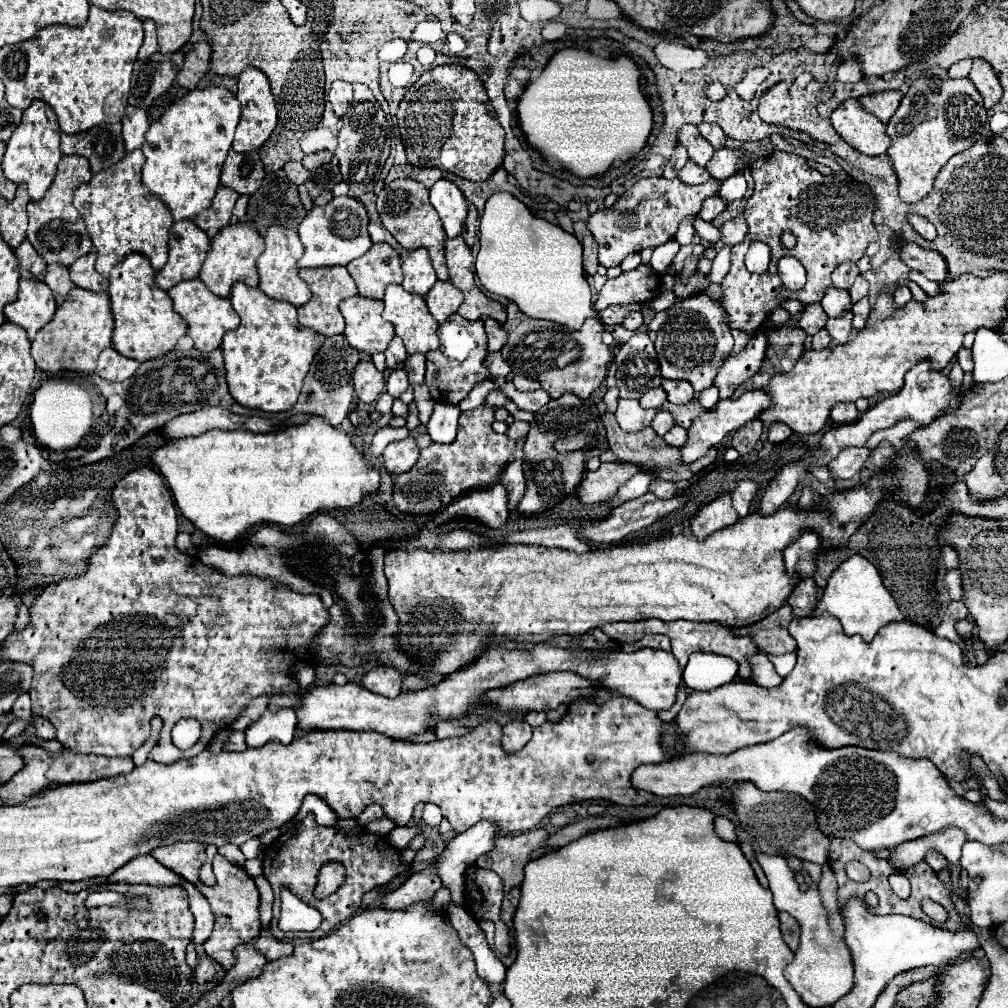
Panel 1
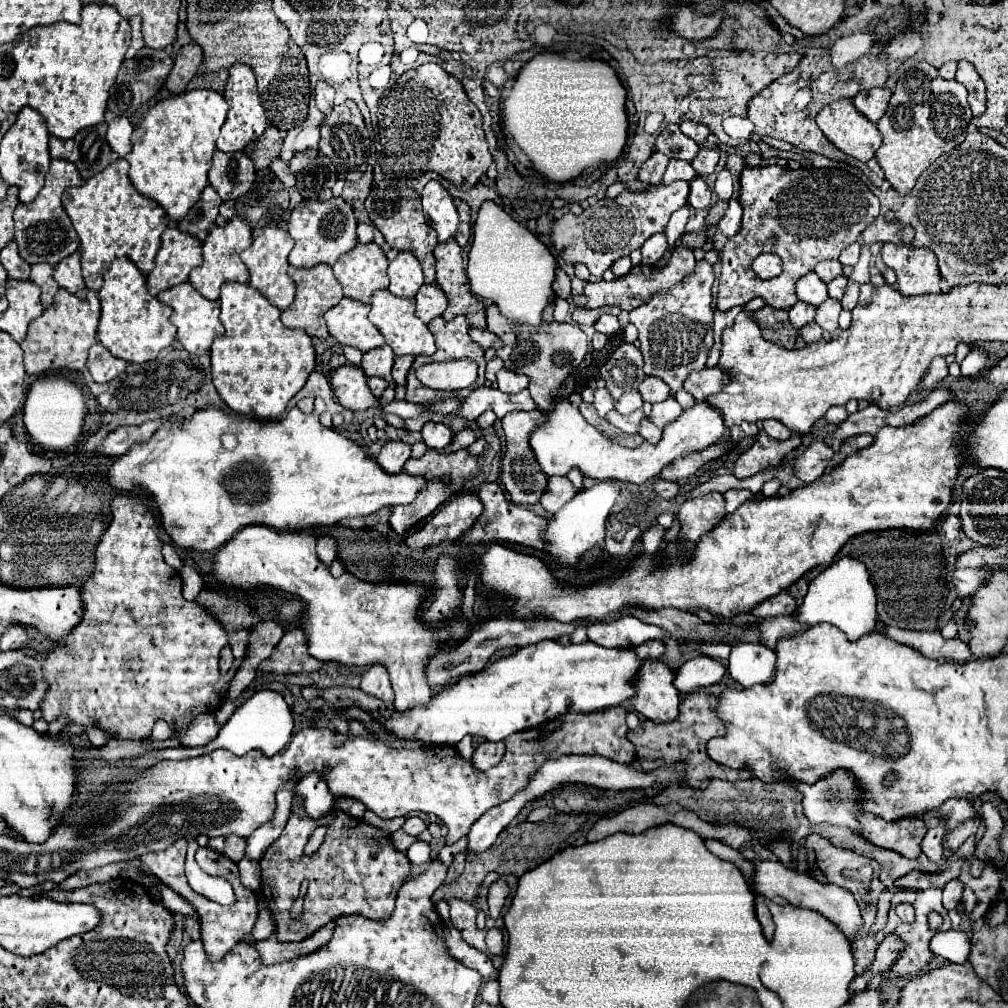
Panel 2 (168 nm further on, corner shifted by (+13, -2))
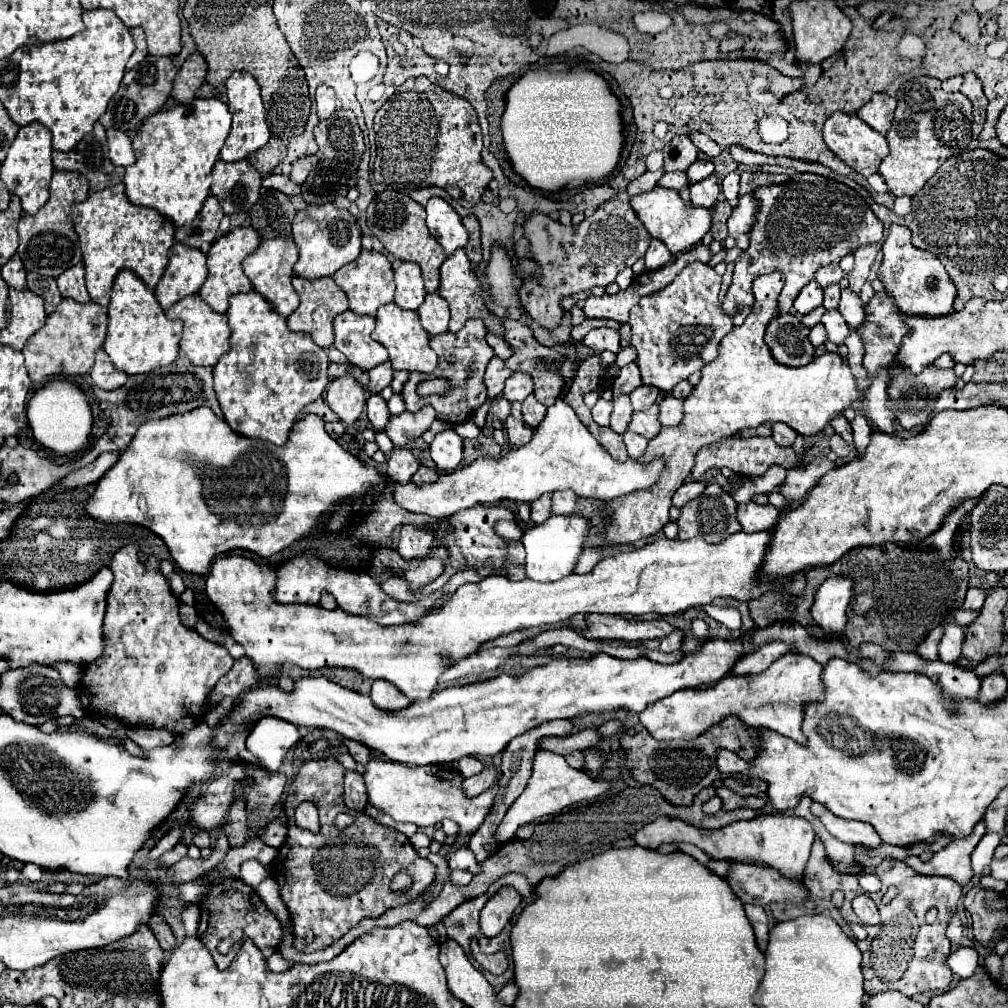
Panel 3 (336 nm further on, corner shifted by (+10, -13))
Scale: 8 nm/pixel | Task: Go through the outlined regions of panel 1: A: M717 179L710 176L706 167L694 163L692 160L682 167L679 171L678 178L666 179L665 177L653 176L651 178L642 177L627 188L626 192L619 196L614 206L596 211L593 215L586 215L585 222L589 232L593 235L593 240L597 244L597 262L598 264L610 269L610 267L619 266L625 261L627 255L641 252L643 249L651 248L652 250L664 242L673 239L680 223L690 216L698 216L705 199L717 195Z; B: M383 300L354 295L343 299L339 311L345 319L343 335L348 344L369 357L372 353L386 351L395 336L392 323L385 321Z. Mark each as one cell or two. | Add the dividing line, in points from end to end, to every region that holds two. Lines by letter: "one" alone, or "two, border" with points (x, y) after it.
A: two, border (710, 177), (708, 180), (697, 184), (688, 184), (678, 178)
B: one

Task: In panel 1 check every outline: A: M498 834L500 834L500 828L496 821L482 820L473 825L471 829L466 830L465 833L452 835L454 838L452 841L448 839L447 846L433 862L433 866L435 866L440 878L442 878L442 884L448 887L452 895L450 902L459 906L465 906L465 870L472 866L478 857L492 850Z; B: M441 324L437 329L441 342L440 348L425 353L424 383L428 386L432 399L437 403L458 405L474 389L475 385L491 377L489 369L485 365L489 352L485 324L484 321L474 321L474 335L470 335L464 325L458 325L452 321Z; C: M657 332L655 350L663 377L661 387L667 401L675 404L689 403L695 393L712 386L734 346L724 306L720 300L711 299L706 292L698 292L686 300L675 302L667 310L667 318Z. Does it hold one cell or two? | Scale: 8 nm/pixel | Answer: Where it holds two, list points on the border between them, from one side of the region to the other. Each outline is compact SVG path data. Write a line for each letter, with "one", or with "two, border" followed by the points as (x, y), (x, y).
A: one
B: one
C: two, border (663, 379), (683, 379), (695, 392)

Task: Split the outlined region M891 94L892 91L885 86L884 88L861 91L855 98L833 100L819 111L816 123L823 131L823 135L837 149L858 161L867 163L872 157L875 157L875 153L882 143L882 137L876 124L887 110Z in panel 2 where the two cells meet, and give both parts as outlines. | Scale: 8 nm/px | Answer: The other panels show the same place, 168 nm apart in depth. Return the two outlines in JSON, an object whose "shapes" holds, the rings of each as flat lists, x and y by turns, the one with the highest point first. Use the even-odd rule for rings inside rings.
{"shapes":[[[886,86,869,89,869,91,861,91,855,98,852,98,852,103,868,121,877,124,887,110,891,94,892,91]],[[852,98,836,99,822,107,817,114,816,123,819,129,823,131,823,135,837,149,863,163,867,163,872,157,875,157,875,153,882,143,882,137,877,125,868,121,863,113,857,111,857,108,852,103]]]}

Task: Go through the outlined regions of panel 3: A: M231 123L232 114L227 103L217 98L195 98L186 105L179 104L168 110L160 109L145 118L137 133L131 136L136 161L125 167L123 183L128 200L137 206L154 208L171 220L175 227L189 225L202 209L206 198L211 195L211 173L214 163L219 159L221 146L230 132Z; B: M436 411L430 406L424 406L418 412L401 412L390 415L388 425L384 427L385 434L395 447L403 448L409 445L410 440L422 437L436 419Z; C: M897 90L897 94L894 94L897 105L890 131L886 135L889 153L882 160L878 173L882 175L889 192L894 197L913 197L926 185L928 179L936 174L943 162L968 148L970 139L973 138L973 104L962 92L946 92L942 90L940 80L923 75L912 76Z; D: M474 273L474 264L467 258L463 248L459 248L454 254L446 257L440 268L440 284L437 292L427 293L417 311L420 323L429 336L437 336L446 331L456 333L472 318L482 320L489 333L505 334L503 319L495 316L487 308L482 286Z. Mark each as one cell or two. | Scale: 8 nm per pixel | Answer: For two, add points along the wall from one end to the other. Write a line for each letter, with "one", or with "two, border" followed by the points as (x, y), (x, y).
A: one
B: one
C: one
D: two, border (436, 293), (448, 305), (450, 314), (448, 330)

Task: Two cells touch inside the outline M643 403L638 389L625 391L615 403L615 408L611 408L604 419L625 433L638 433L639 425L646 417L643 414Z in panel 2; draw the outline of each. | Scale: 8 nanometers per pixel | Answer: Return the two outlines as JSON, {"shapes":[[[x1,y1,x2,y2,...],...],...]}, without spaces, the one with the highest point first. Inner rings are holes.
{"shapes":[[[631,389,630,391,625,391,618,402,615,403,615,408,620,415,629,415,637,409,643,407,643,399,639,393,638,389]],[[611,408,611,410,605,414,604,419,617,429,625,433,633,434,638,433,639,425,645,417,643,408,637,409,629,415,620,415,616,409]]]}

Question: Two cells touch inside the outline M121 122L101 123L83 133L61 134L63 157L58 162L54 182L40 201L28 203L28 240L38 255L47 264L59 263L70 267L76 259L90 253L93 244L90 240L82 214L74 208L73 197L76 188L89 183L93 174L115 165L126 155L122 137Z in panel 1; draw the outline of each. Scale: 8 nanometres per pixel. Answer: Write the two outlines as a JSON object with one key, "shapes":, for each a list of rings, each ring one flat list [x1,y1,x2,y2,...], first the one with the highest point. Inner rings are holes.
{"shapes":[[[121,122,101,123,83,133,61,134,63,155,86,157,92,174,115,165,126,155]],[[63,155,58,162,54,182,40,201,28,203,28,240,38,255,47,264,59,263,70,267,76,259,90,253,93,244,90,240,82,214,74,208,73,197,76,188,89,183,93,174,86,157,80,155]]]}

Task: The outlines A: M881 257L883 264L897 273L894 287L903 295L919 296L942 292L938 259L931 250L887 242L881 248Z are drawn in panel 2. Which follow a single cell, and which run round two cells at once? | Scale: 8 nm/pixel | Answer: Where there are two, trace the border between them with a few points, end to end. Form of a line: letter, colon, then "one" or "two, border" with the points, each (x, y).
A: one

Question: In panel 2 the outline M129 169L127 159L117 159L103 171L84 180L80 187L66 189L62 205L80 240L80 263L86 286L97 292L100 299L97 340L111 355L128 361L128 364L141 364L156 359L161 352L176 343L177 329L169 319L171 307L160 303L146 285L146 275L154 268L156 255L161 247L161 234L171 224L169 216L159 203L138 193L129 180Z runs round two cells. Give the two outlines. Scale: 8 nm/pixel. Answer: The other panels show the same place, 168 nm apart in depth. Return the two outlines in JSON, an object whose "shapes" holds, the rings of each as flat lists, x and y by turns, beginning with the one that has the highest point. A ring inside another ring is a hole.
{"shapes":[[[117,159,114,163,110,163,110,166,105,167,103,171,84,180,80,187,66,189,62,196,63,208,73,222,73,228,80,240,82,274,87,288,94,292,101,290,111,263,115,263,115,259,118,257,131,259,143,275,148,275,154,268,156,255,161,247,161,234,167,226,171,225,165,209,159,203,151,198,144,197,135,189,131,180,129,180,129,169,130,165,127,159]],[[118,257,115,263,111,263,97,296,101,307,97,340,111,355,128,361,128,364,141,364,156,359,161,352,175,345,177,329,170,323,171,307,151,295,146,275,131,259]]]}

